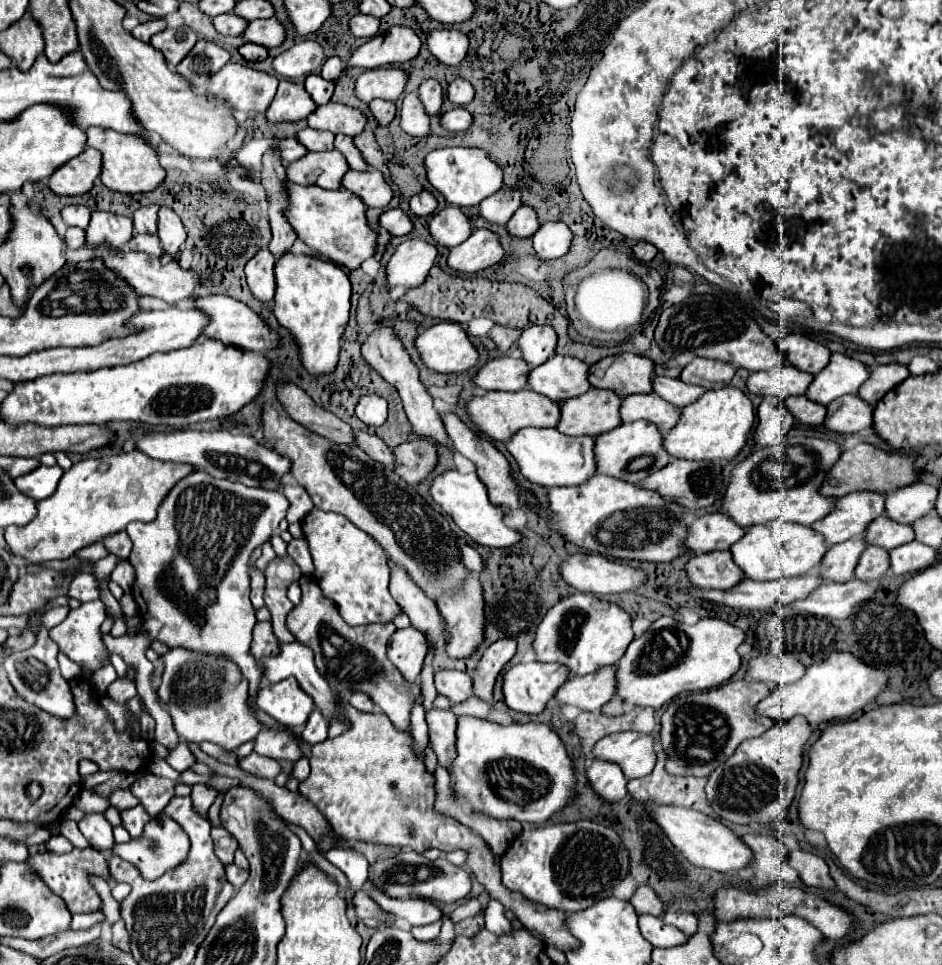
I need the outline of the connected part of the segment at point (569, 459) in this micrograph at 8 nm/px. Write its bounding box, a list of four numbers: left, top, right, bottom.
[507,428,595,486]

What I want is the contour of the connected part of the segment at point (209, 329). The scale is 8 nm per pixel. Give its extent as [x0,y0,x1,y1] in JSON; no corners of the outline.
[195,294,279,352]

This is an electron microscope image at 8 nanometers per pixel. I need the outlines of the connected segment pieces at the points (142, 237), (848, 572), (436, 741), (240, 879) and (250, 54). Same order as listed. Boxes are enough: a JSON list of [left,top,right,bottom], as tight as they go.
[[129,234,163,258],[819,538,865,582],[425,708,457,766],[225,863,249,888],[239,44,267,62]]

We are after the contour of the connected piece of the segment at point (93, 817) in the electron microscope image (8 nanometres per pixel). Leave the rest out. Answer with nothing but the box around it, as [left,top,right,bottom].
[79,814,115,852]

